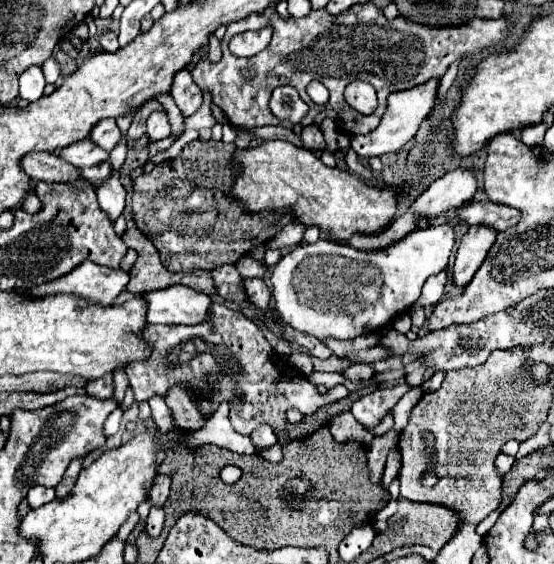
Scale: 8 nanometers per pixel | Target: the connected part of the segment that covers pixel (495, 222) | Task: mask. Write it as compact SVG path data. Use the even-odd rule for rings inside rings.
M471 201L471 203L463 203L461 207L453 209L455 215L459 217L461 223L467 223L469 227L473 225L485 225L491 227L495 231L505 231L509 227L515 227L521 219L521 213L507 207L507 205L497 205L497 203L479 203L479 201Z

